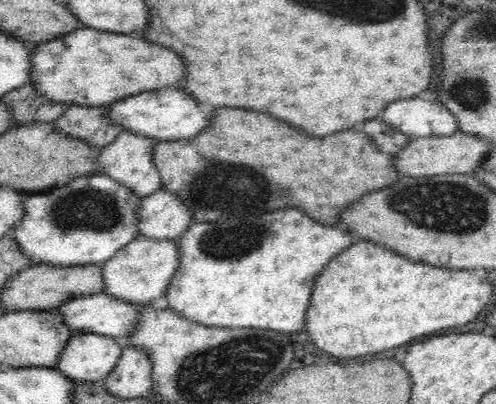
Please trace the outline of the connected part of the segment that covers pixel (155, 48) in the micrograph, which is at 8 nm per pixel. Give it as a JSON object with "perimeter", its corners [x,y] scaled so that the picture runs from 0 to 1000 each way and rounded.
{"perimeter":[[[190,69],[157,72],[133,92],[81,106],[65,119],[65,166],[60,191],[73,203],[75,220],[97,245],[131,257],[181,265],[226,262],[234,250],[258,240],[327,220],[335,210],[355,210],[379,196],[375,151],[347,121],[306,106],[294,92],[278,97],[278,84],[240,84]]]}

